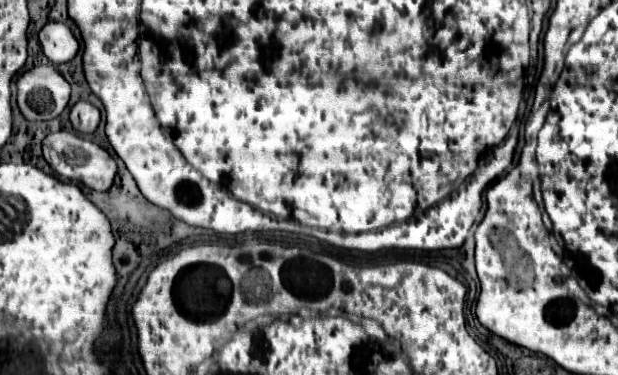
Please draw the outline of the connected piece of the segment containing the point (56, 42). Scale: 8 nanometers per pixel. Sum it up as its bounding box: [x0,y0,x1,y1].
[38,23,78,65]

